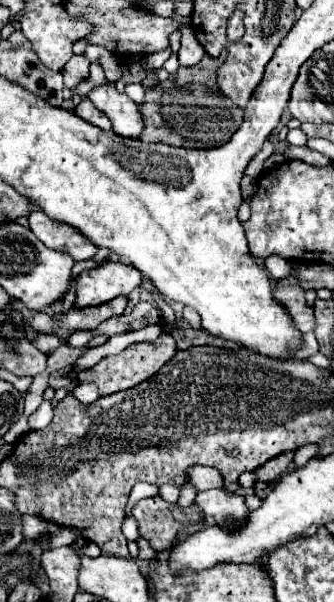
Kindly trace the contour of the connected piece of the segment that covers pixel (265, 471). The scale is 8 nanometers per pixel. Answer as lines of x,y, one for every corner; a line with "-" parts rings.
286,451
282,455
276,455
274,459
264,463
262,467
258,467
254,471
254,475
256,475
258,481
274,483
274,481
278,481
290,469
290,463
294,463
294,451

